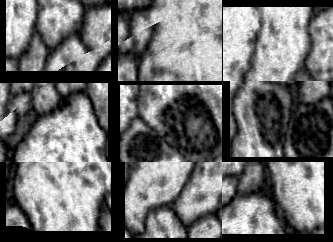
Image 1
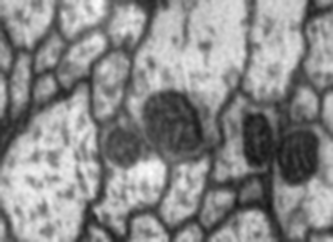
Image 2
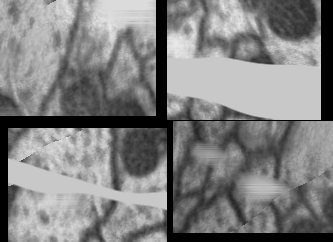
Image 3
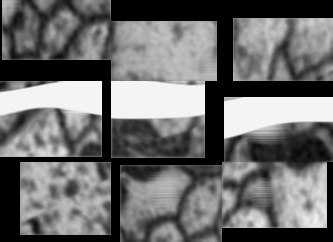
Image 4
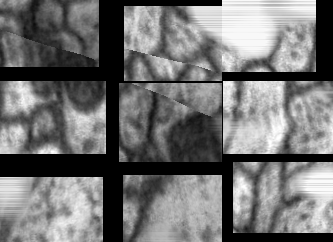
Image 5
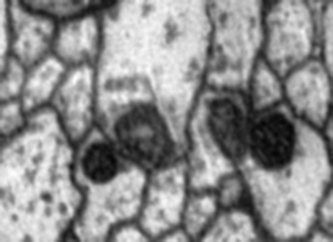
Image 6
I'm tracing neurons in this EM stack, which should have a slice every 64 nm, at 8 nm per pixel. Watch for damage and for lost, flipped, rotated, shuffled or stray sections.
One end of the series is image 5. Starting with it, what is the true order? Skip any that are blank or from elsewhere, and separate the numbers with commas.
5, 2, 1, 6, 4, 3

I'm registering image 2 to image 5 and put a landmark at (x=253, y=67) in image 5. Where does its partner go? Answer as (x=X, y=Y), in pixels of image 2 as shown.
(x=141, y=217)

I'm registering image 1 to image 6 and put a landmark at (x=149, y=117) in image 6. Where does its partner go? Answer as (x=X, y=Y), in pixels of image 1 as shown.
(x=193, y=104)

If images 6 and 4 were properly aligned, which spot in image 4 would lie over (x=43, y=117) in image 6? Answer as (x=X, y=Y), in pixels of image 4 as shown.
(x=46, y=119)

